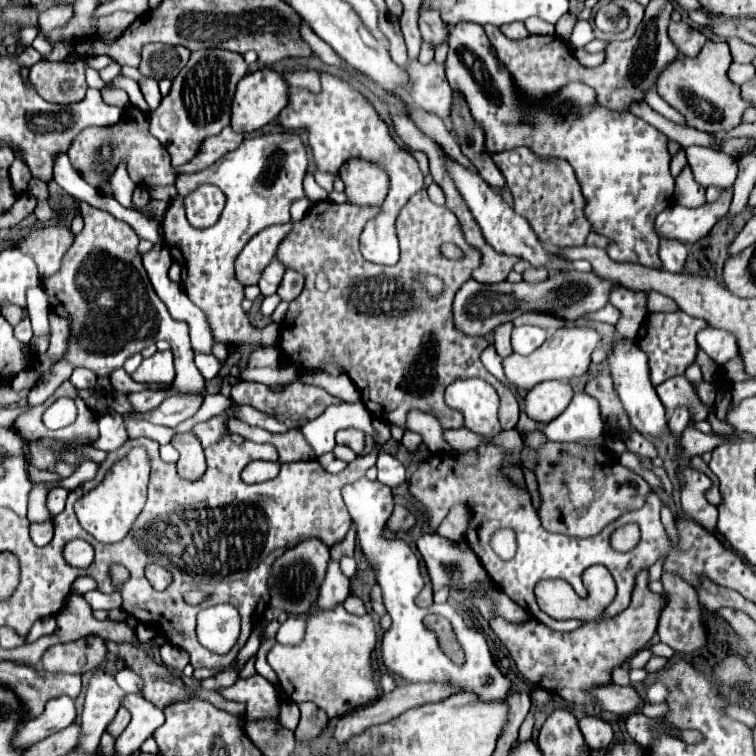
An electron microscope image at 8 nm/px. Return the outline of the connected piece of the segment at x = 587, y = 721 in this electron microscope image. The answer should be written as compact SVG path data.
M583 717L579 719L579 729L591 749L607 747L613 739L613 729L601 717Z

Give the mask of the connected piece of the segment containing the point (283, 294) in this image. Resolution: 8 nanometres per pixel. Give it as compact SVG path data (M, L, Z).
M289 269L283 275L283 281L281 281L279 289L277 289L277 295L281 297L281 301L289 303L289 301L293 301L301 293L301 289L303 289L303 277Z

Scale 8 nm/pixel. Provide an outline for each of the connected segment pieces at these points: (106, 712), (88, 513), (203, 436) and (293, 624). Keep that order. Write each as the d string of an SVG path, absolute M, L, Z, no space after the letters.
M103 669L93 673L85 693L85 705L81 711L81 739L77 741L75 751L93 753L97 749L105 727L121 707L123 695L125 691L121 691L115 683L113 673L105 673Z
M133 447L123 459L119 459L105 475L105 479L97 485L97 489L91 489L91 493L85 493L81 499L75 503L75 515L85 531L89 531L97 541L101 543L115 543L125 537L125 533L131 529L135 517L141 513L147 497L147 481L149 481L149 455L145 447Z
M217 415L217 417L211 417L211 419L203 421L203 423L197 423L193 427L193 433L197 433L203 447L209 447L209 445L221 441L229 431L227 431L223 415Z
M300 617L288 618L277 631L277 641L287 645L297 645L305 635L306 623Z

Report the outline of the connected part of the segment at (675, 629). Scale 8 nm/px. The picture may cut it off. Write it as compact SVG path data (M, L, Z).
M673 573L663 575L661 581L665 587L665 595L667 595L667 605L661 613L659 627L657 627L661 643L667 643L677 653L693 653L693 651L705 647L707 645L707 629L703 625L703 611L701 611L697 591L691 585L685 585L685 581L681 581Z

